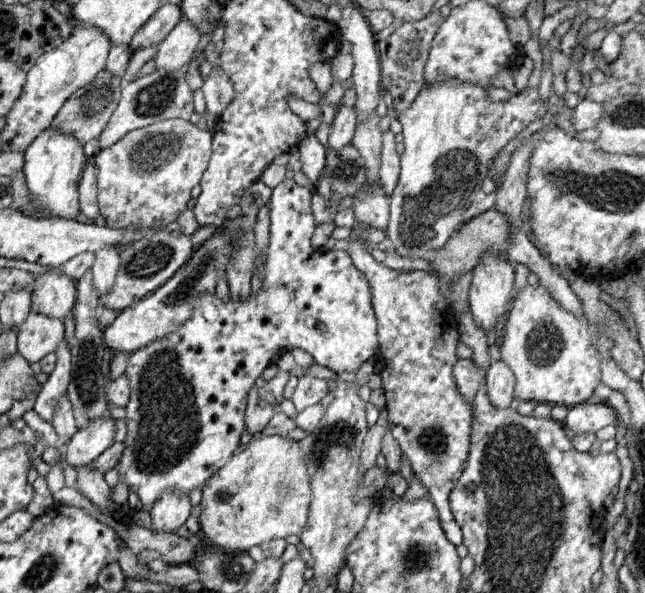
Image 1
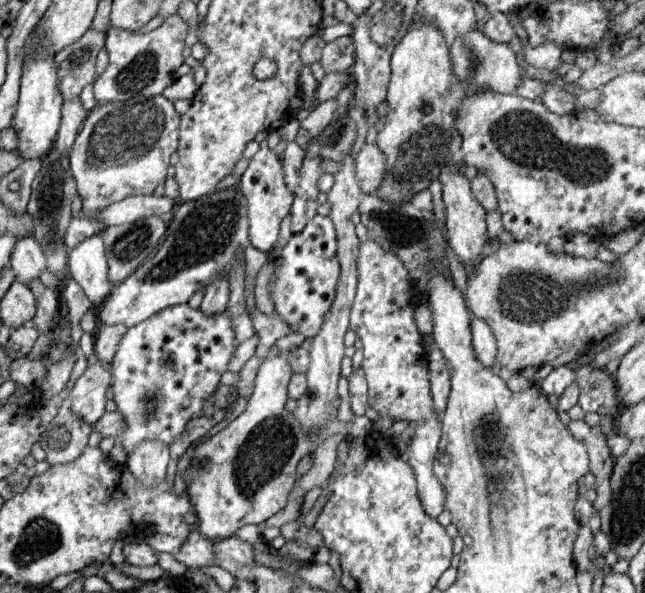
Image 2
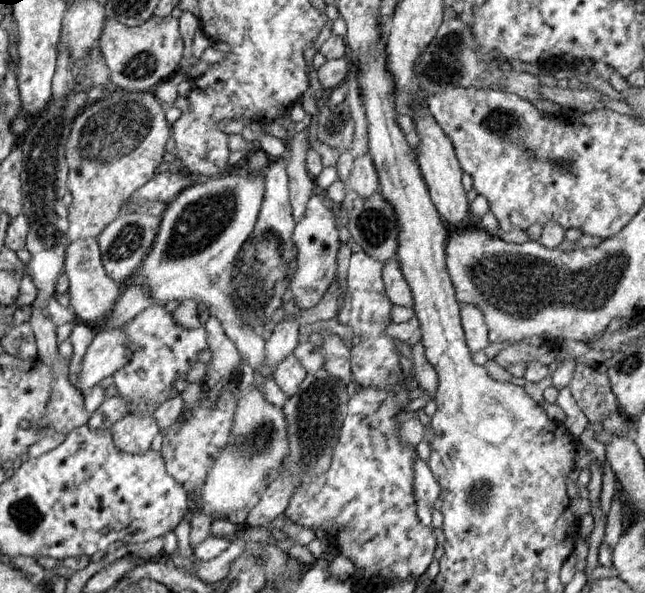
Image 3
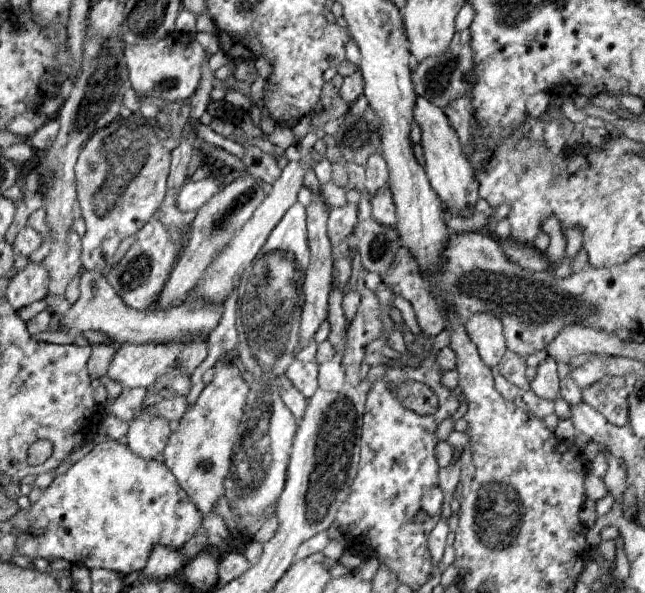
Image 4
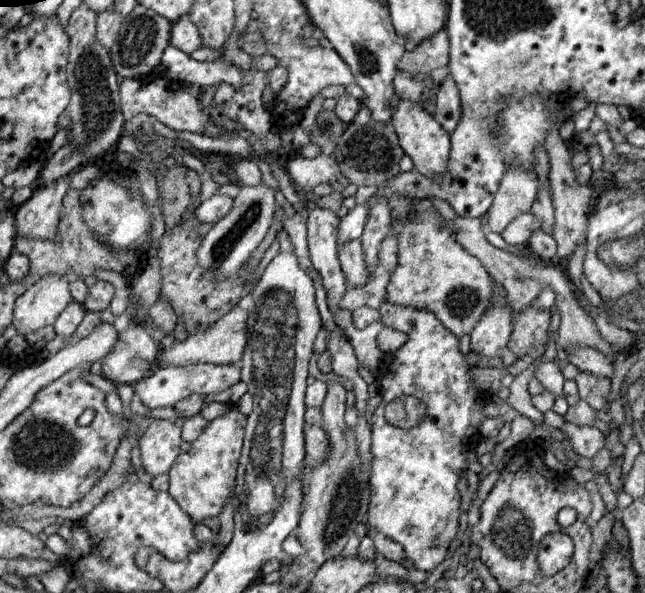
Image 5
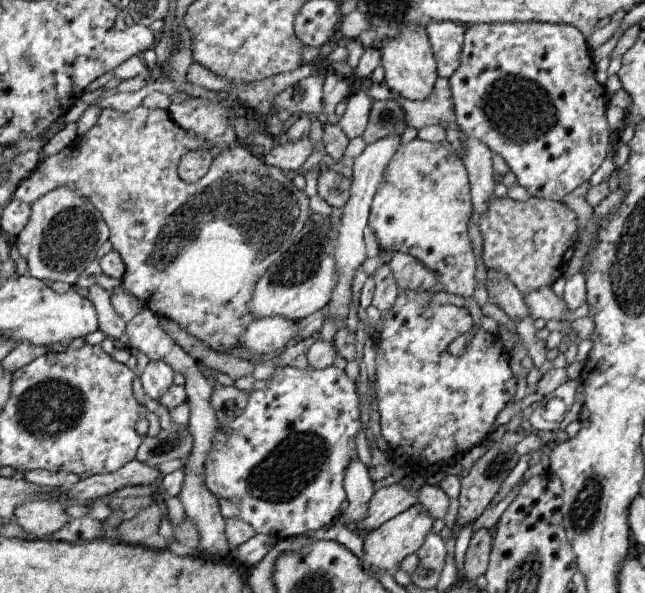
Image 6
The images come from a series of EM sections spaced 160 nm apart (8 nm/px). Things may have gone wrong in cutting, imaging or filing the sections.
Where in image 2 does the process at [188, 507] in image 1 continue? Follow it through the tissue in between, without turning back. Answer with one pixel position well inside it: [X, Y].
[149, 461]

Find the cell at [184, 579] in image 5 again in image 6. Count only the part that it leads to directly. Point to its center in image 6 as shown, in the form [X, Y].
[281, 466]

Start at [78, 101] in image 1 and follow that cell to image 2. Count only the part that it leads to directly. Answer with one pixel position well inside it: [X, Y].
[76, 64]

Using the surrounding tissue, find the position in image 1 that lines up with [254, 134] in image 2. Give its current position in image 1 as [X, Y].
[277, 159]

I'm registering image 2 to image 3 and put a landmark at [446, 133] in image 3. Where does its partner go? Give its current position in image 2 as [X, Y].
[454, 135]

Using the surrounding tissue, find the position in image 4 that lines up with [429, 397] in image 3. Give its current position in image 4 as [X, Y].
[442, 418]

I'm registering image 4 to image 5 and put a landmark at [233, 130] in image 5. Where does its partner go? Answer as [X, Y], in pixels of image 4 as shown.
[240, 100]

